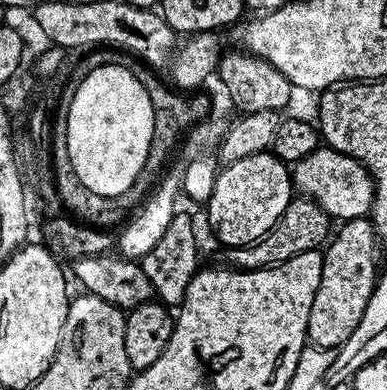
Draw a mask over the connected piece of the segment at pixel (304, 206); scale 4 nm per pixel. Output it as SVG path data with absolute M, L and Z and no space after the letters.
M306 197L292 198L282 217L270 227L255 243L246 243L243 247L226 248L226 266L236 271L256 271L266 267L276 267L297 253L318 251L328 242L333 231L333 220L313 200Z

